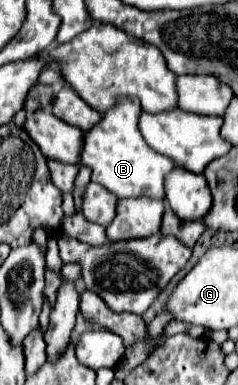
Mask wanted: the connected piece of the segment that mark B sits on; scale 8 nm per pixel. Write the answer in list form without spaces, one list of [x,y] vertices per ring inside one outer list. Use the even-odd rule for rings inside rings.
[[[123,97],[119,103],[105,113],[99,125],[95,125],[85,135],[81,165],[91,167],[91,181],[103,185],[109,193],[117,197],[151,197],[165,199],[165,177],[173,171],[173,159],[155,153],[143,139],[139,131],[139,117],[143,109],[139,99]]]

